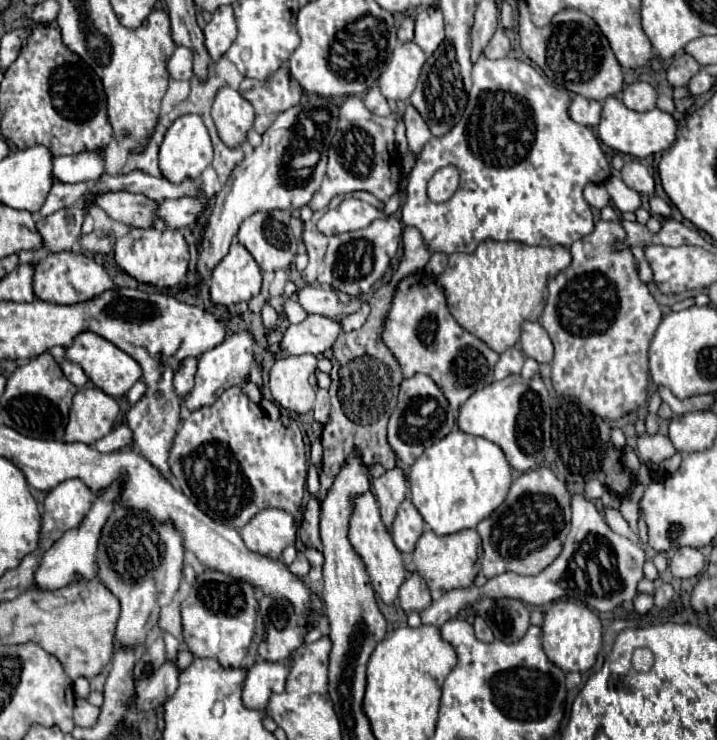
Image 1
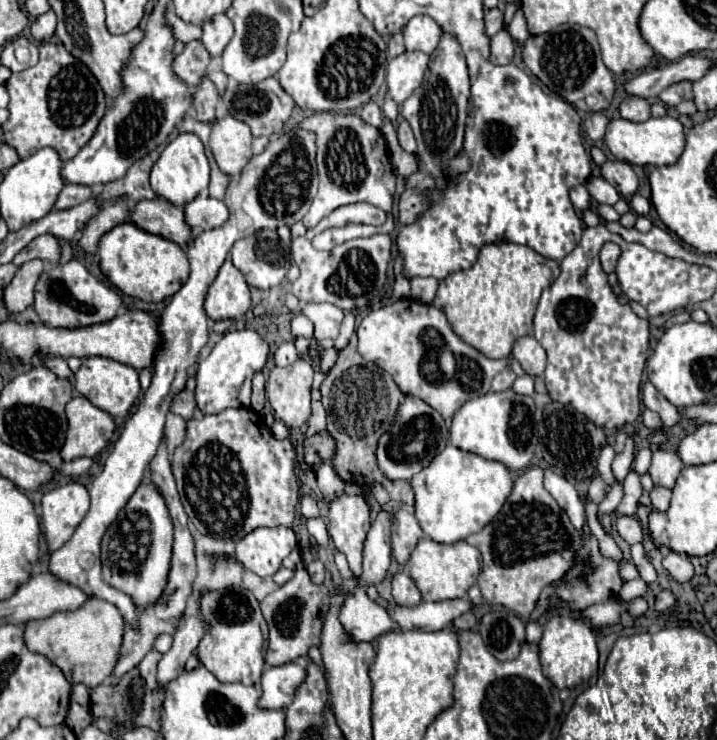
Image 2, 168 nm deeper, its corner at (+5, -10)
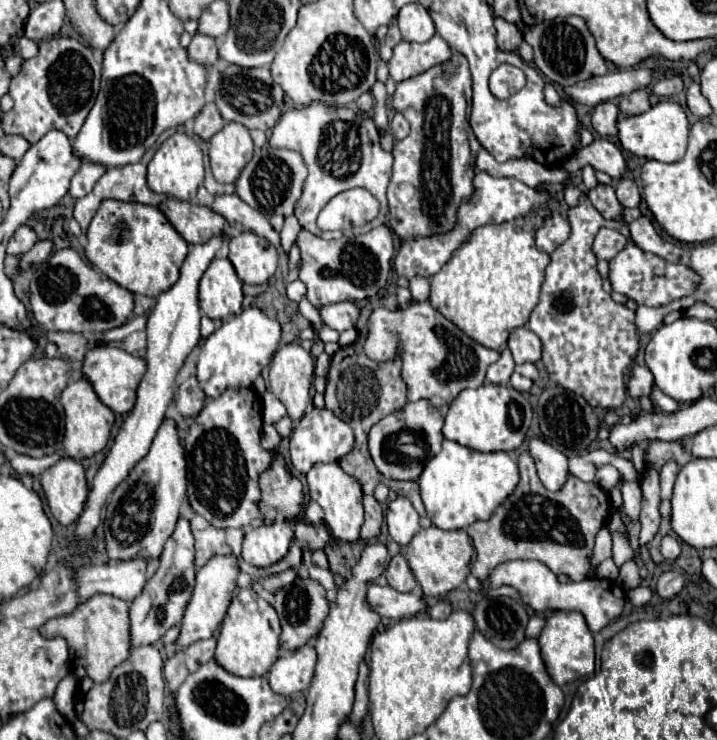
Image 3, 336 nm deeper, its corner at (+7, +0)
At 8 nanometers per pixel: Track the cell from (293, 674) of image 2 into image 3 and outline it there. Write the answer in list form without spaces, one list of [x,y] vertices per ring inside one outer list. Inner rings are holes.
[[[312,644],[302,646],[292,656],[288,654],[280,656],[268,674],[268,682],[272,690],[282,696],[304,692],[314,678],[316,660],[318,660],[318,654]]]

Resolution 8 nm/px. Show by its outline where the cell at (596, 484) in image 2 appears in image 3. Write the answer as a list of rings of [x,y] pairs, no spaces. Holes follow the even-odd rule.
[[[602,466],[598,472],[596,472],[596,482],[600,484],[600,488],[604,488],[606,492],[610,492],[620,480],[620,474],[614,466]]]

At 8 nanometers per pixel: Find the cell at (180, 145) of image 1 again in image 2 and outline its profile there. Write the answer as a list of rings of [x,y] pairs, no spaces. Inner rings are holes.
[[[190,132],[178,134],[164,148],[164,152],[160,154],[158,162],[154,164],[154,168],[150,172],[152,190],[176,206],[184,206],[186,202],[190,202],[190,198],[196,198],[204,188],[208,188],[208,180],[210,180],[210,164],[204,154],[204,146],[202,146],[200,138]]]

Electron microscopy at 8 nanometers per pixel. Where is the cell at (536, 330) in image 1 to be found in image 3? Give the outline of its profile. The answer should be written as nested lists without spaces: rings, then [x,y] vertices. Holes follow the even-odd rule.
[[[526,326],[516,328],[516,330],[510,332],[508,348],[510,348],[516,364],[538,362],[540,354],[542,354],[542,342],[540,342],[540,338],[530,328],[526,328]]]

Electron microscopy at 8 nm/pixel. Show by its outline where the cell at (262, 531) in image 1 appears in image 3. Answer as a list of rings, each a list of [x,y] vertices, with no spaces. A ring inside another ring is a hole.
[[[278,520],[270,526],[258,526],[254,530],[248,530],[244,534],[242,558],[256,568],[272,566],[288,554],[292,536],[294,530],[286,520]]]

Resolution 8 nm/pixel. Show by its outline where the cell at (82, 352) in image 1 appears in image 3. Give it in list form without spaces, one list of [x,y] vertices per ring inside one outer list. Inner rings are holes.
[[[96,346],[86,354],[82,372],[90,380],[90,384],[94,386],[98,398],[108,408],[112,408],[116,414],[128,414],[134,408],[136,390],[138,390],[138,384],[146,372],[146,360],[140,356],[132,356],[130,352],[126,352],[122,348]]]

